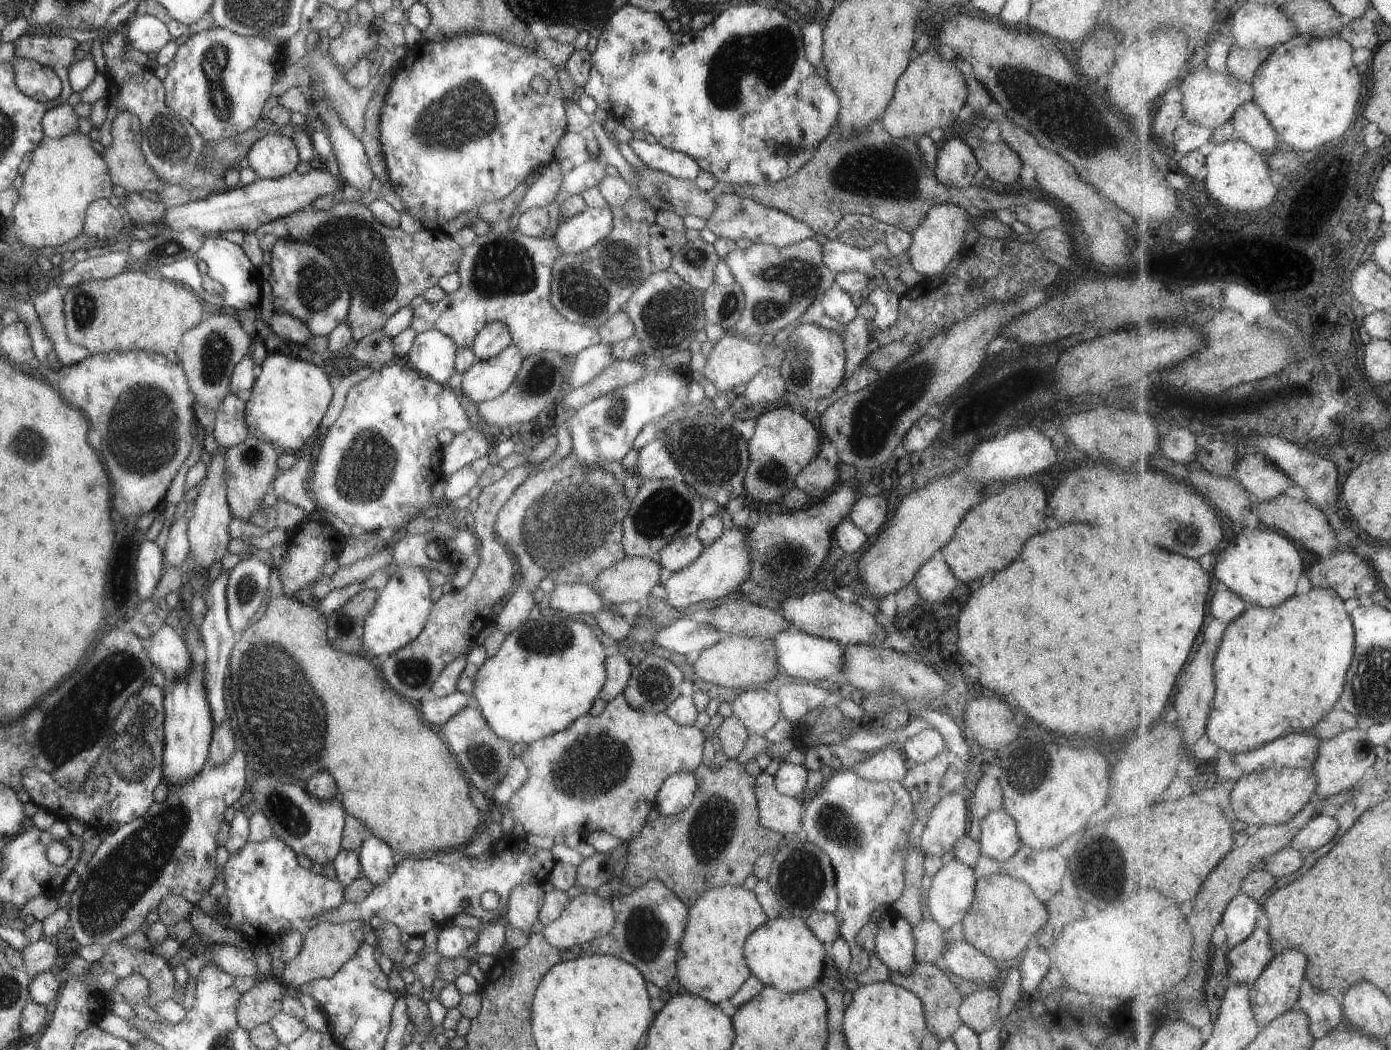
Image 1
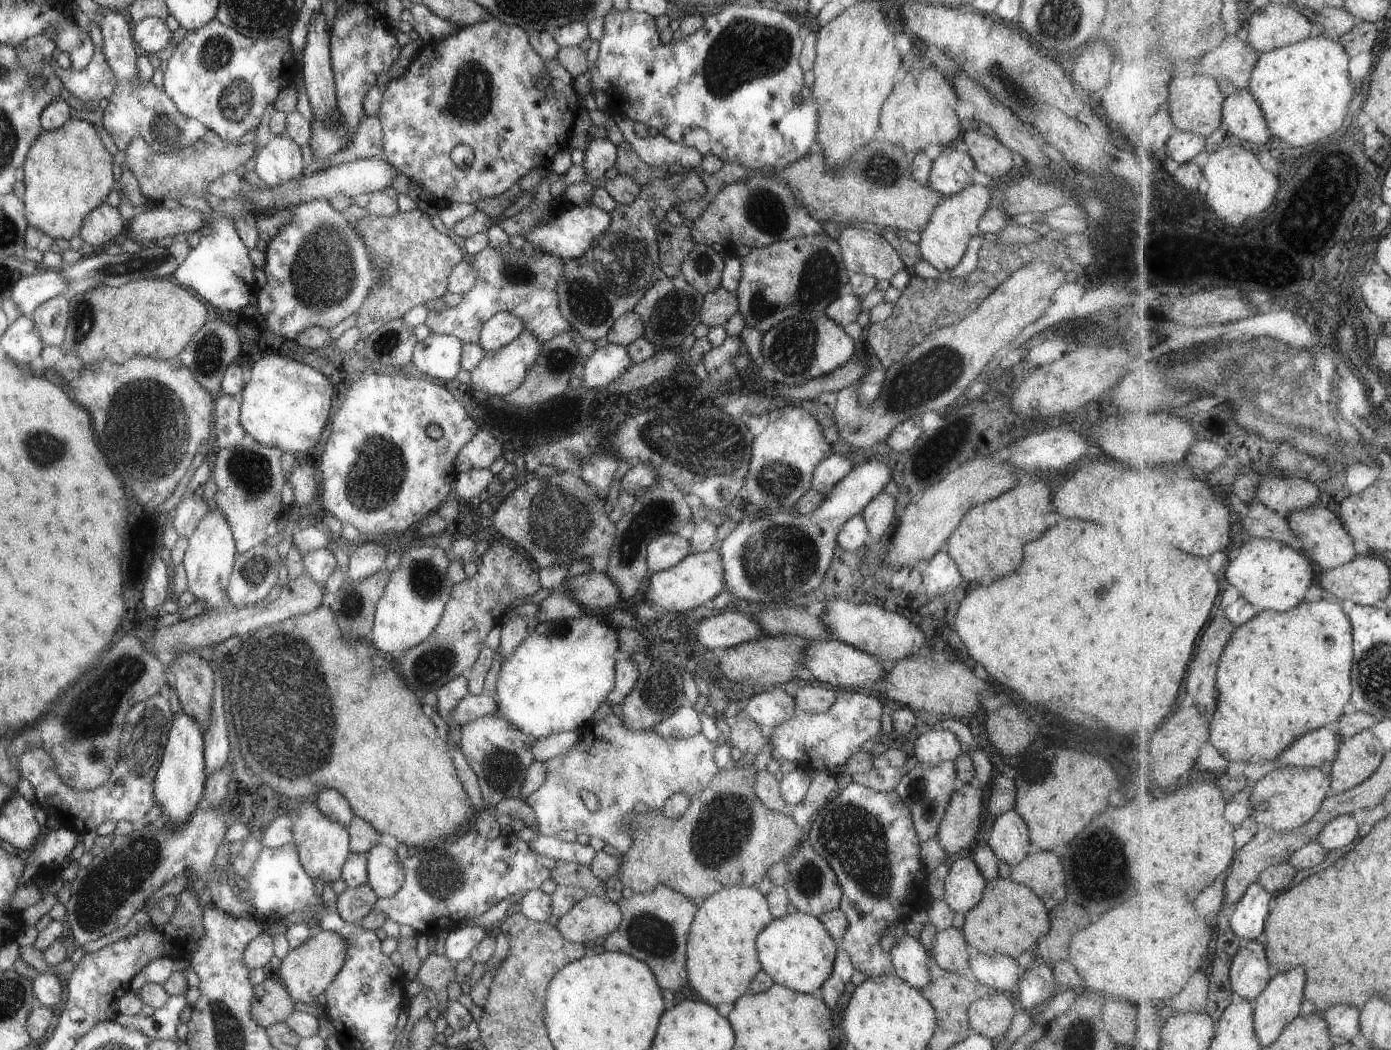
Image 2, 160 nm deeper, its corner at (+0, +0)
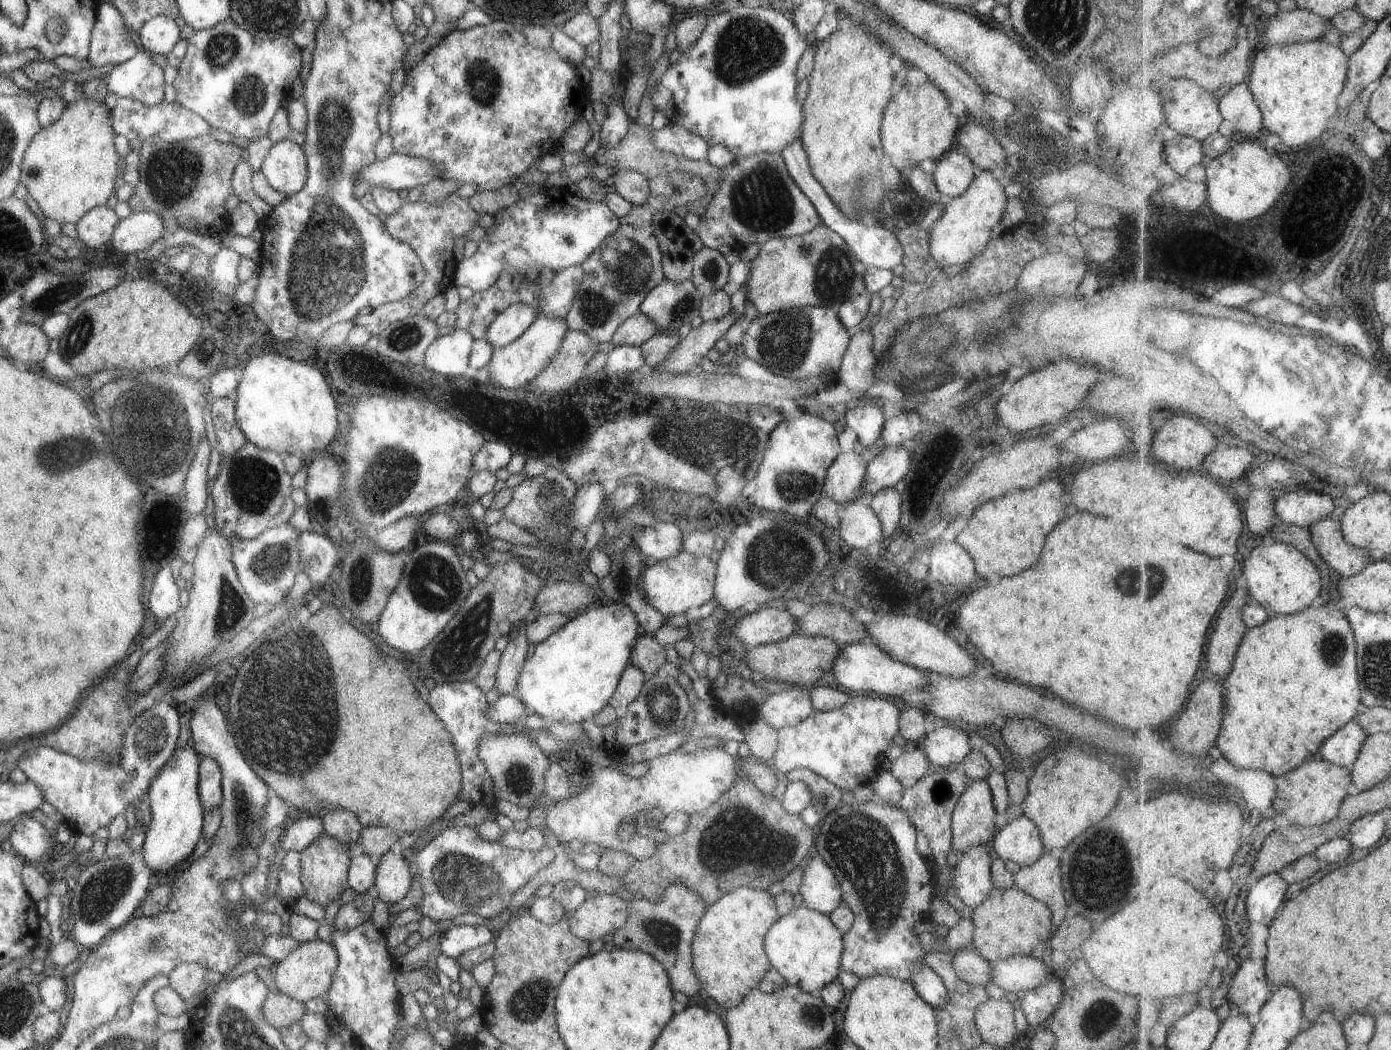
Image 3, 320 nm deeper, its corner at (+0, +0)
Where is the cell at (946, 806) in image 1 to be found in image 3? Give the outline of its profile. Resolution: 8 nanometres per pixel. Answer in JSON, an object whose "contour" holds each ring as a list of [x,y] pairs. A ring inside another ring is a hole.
{"contour":[[[984,780],[970,781],[952,810],[950,818],[952,852],[959,856],[971,847],[989,844],[997,832],[991,821],[995,815],[989,785]]]}

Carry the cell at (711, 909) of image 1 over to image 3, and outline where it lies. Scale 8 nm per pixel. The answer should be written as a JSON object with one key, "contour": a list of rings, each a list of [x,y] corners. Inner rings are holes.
{"contour":[[[735,887],[709,904],[696,924],[690,942],[692,971],[707,998],[711,998],[713,1002],[717,1002],[723,1008],[730,1009],[739,1004],[750,990],[756,988],[757,983],[770,967],[762,947],[763,937],[766,930],[769,930],[769,927],[778,918],[774,898],[763,889]]]}

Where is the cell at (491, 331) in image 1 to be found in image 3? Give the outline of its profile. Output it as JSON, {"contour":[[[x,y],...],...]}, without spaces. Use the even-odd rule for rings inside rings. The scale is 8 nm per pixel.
{"contour":[[[525,303],[509,305],[490,322],[483,337],[494,349],[503,348],[521,336],[539,316],[540,312],[531,305]]]}

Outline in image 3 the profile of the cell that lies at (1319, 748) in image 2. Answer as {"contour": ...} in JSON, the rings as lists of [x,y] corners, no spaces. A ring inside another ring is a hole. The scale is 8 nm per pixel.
{"contour":[[[1355,721],[1340,728],[1316,753],[1315,758],[1321,758],[1333,764],[1353,768],[1359,760],[1368,732]]]}

